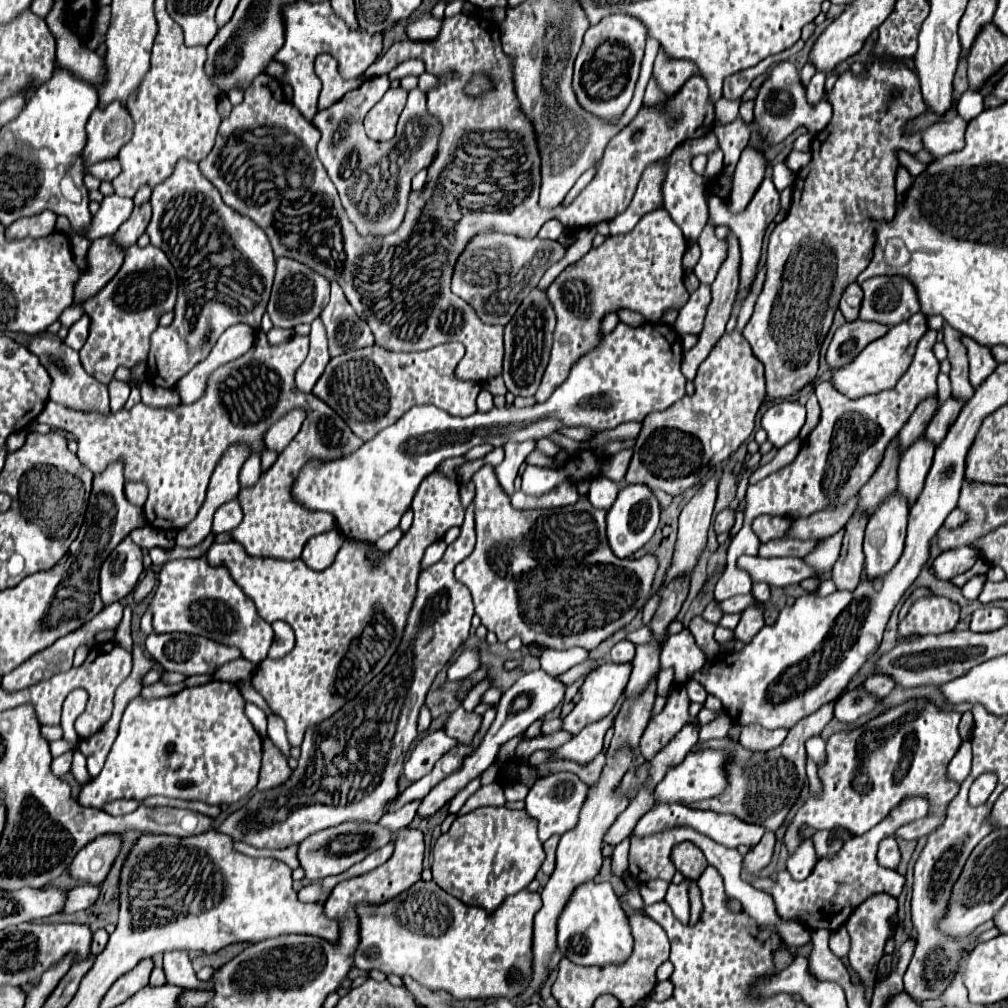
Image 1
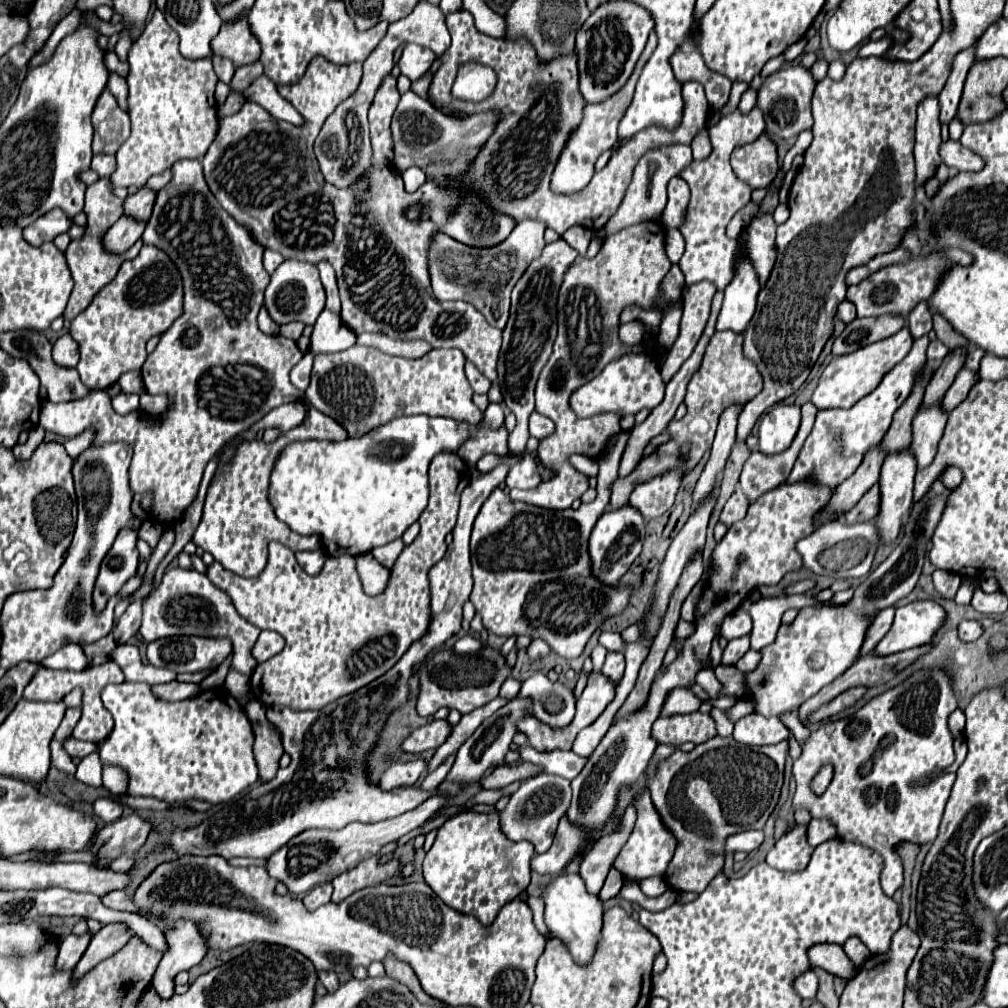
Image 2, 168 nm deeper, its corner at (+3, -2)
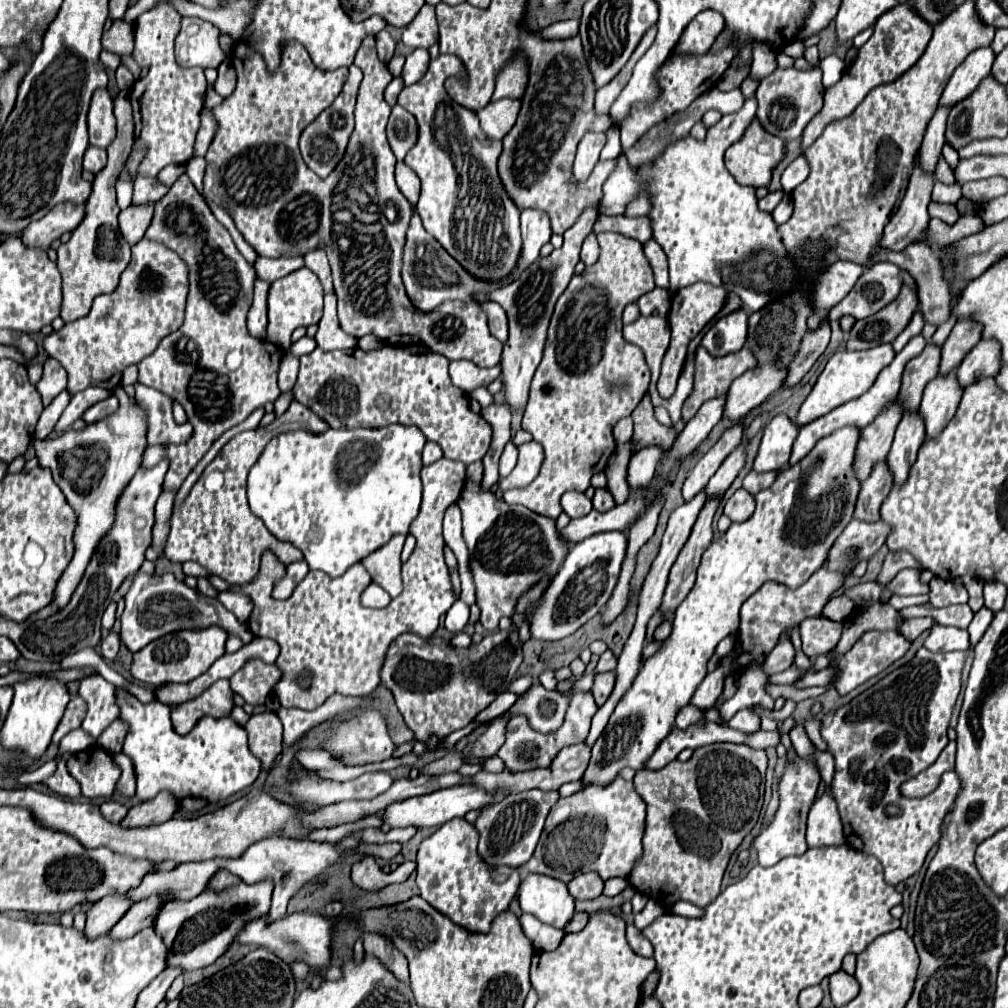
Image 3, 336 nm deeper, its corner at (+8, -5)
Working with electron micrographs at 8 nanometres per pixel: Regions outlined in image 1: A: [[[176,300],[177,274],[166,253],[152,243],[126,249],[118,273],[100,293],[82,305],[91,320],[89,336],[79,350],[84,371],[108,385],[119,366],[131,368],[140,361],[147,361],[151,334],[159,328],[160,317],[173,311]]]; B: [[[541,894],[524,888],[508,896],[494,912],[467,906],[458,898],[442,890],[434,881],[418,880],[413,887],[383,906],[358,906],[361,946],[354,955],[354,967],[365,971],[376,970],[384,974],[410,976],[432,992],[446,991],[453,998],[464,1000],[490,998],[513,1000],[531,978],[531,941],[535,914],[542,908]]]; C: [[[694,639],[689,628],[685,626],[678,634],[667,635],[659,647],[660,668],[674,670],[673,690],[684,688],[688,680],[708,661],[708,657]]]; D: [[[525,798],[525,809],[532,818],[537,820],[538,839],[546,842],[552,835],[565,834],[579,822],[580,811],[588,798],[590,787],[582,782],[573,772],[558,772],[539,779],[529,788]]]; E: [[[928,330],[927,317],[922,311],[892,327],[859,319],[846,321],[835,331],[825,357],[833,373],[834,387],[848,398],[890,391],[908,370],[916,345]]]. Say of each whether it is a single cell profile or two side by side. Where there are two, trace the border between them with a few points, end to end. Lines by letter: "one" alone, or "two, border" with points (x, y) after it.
A: one
B: one
C: one
D: one
E: two, border (889, 327), (882, 335), (873, 339), (847, 365), (839, 367), (832, 372)

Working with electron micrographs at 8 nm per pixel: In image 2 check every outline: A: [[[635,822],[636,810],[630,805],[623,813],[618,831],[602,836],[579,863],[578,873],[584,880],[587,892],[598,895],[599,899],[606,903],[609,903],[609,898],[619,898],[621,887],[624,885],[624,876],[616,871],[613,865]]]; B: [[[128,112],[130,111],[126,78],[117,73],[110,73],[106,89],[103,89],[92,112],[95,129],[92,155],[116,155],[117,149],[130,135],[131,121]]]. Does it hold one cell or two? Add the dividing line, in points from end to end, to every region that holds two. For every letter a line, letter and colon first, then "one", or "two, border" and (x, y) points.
A: two, border (612, 865), (602, 887), (598, 891), (598, 895)
B: two, border (106, 89), (116, 101), (127, 113)

